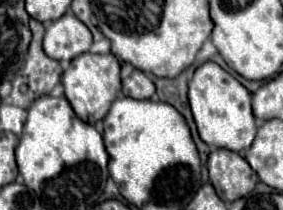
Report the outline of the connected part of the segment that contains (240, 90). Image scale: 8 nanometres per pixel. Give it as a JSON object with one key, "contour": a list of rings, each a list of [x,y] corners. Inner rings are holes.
{"contour":[[[208,61],[202,63],[188,83],[188,101],[200,133],[200,139],[212,147],[230,151],[248,149],[256,137],[256,123],[250,107],[248,89],[220,65]]]}

